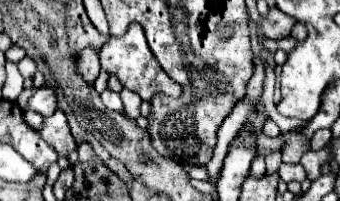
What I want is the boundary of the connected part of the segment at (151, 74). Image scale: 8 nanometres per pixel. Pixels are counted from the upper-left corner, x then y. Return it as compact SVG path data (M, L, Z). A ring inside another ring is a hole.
M131 24L129 30L123 34L123 38L115 38L111 36L109 42L101 48L99 52L99 58L101 58L101 66L109 72L109 74L115 74L119 78L119 82L141 96L141 100L151 100L153 94L157 92L163 92L167 96L173 96L177 98L181 94L181 86L175 84L165 72L163 68L159 66L157 58L153 56L151 48L147 46L147 40L145 40L145 34L143 34L143 28L139 24Z

